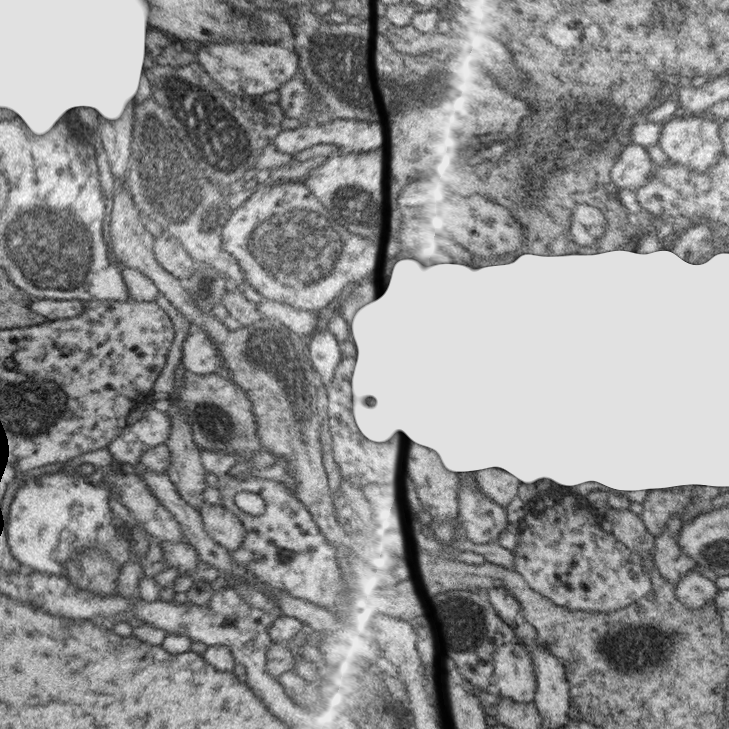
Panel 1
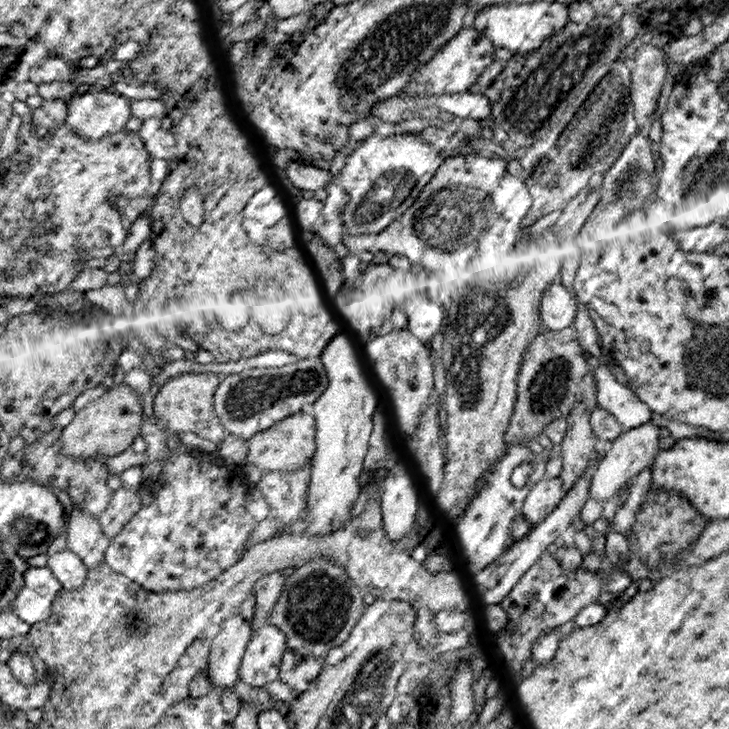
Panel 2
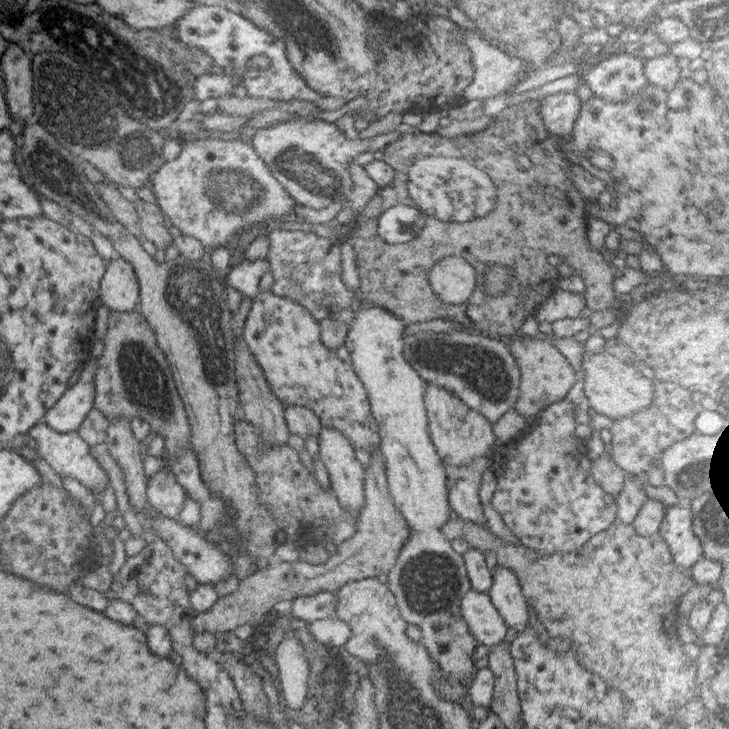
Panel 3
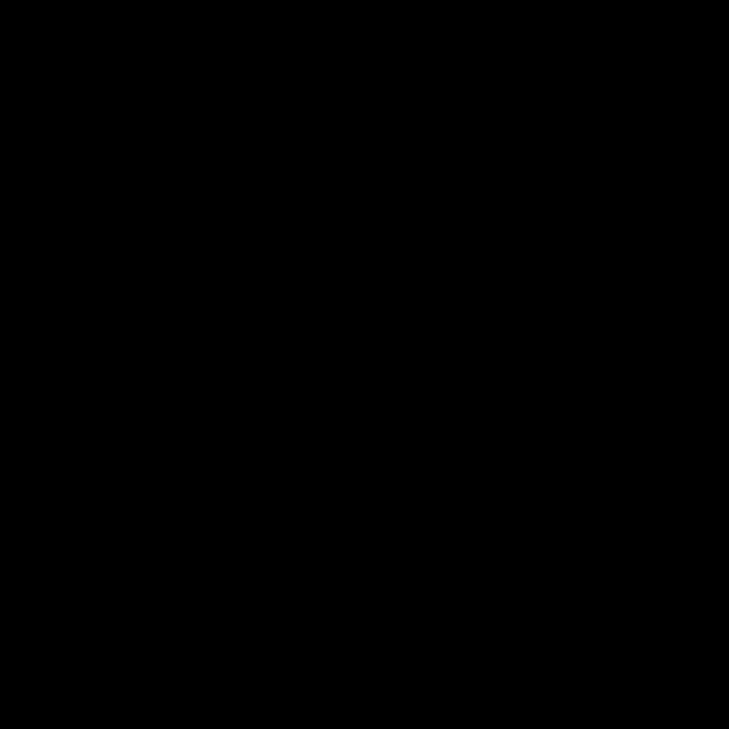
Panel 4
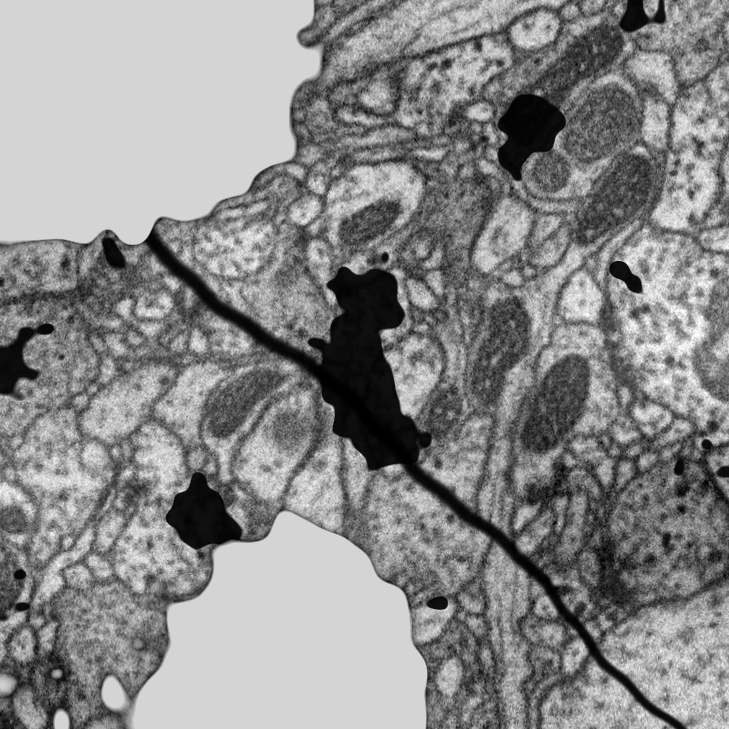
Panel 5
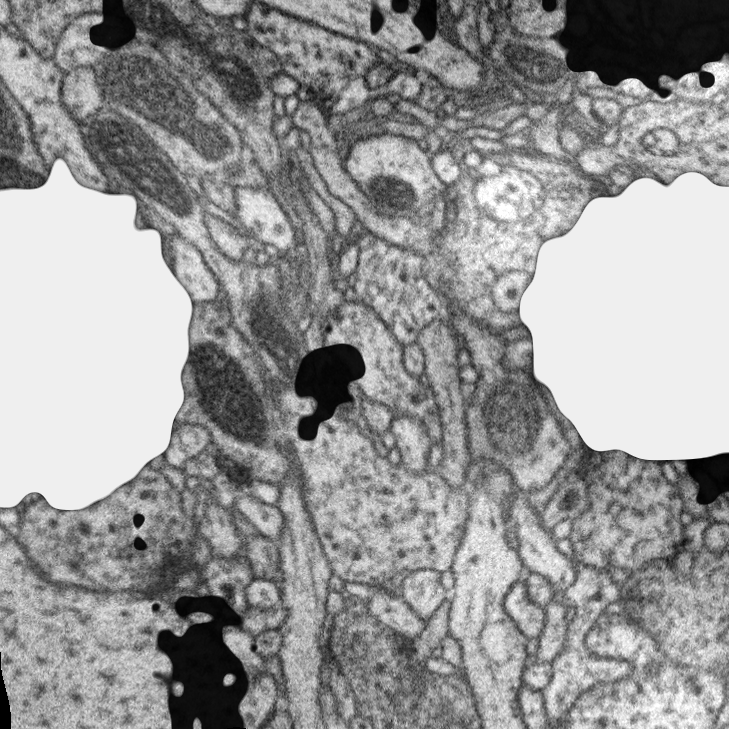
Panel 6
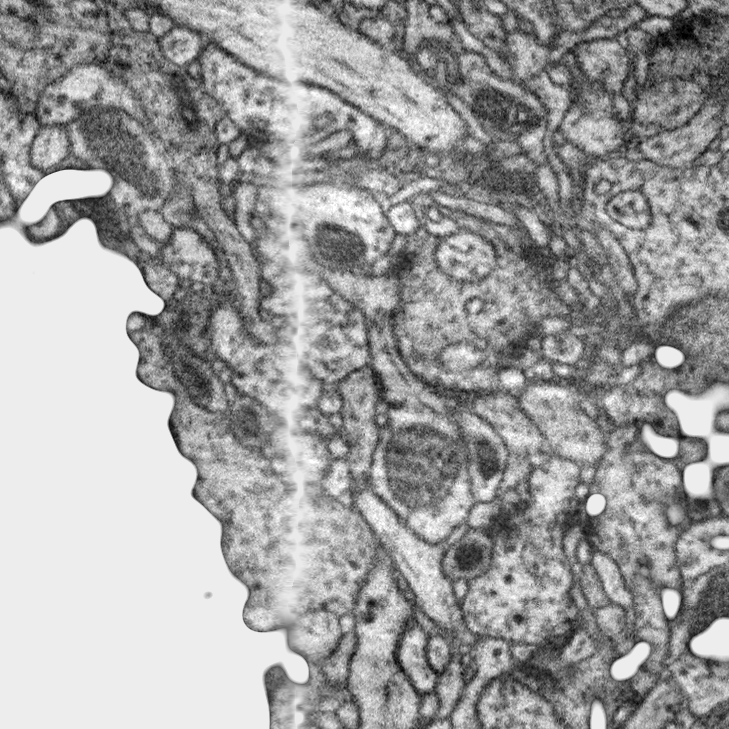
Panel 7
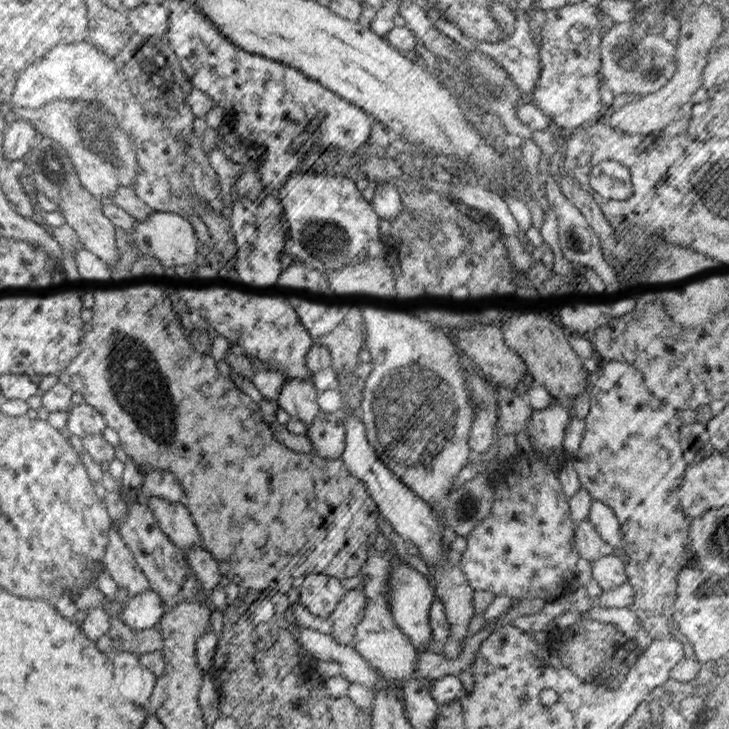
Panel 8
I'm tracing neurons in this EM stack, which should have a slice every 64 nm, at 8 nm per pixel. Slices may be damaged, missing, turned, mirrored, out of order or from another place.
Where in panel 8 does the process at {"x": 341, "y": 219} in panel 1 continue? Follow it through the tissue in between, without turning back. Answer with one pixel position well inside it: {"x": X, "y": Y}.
{"x": 329, "y": 223}

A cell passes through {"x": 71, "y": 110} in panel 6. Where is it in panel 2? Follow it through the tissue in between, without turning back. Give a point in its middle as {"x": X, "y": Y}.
{"x": 648, "y": 70}

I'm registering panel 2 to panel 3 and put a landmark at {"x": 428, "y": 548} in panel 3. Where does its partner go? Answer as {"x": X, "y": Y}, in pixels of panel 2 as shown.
{"x": 319, "y": 569}

